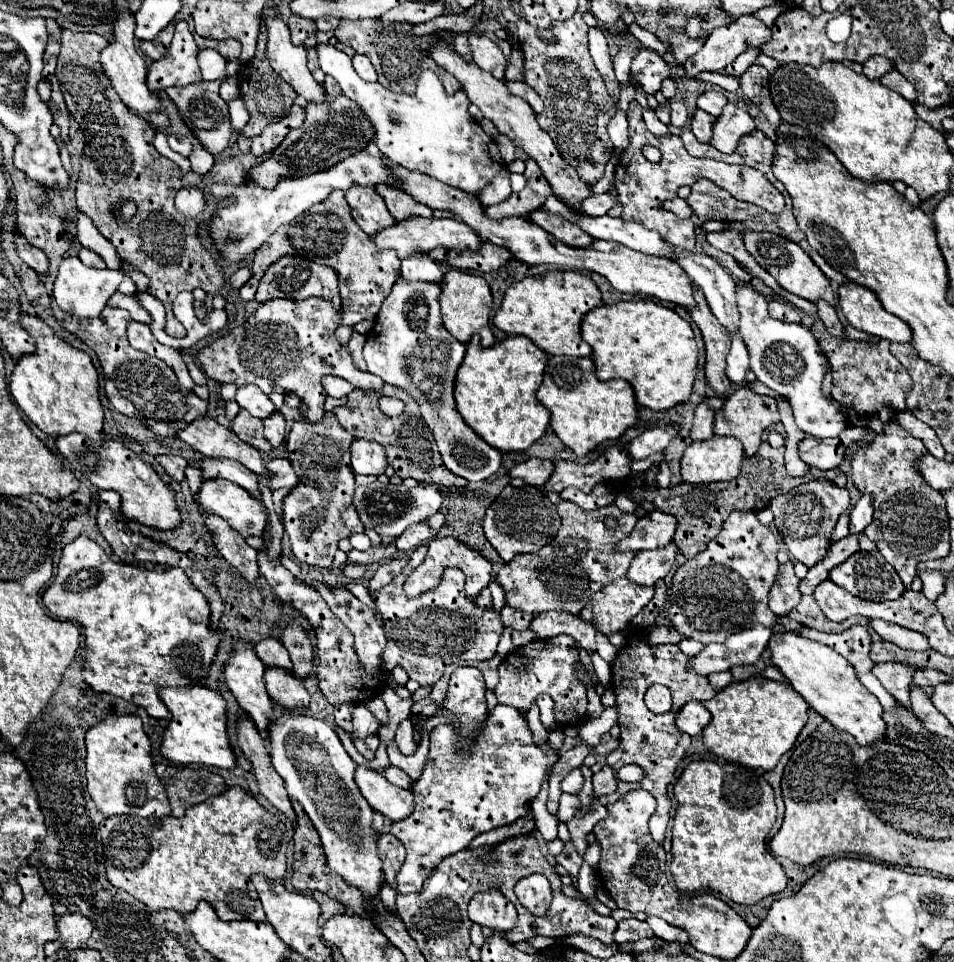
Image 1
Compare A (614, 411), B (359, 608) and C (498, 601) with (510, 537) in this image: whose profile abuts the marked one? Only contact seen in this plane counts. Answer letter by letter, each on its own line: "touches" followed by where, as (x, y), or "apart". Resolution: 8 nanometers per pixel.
A: apart
B: apart
C: apart

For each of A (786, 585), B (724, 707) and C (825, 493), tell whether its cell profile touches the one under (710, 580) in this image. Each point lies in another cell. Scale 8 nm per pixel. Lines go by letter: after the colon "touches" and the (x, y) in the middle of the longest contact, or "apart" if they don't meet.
A: touches (768, 594)
B: apart
C: touches (777, 535)

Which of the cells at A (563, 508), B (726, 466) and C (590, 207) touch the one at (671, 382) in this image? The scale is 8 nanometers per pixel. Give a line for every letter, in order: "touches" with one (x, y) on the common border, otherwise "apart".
A: apart
B: apart
C: apart

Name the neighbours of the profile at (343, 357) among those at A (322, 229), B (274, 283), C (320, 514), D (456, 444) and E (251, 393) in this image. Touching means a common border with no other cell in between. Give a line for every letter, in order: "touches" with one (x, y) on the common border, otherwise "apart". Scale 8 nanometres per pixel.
A: touches (339, 317)
B: touches (303, 299)
C: touches (316, 421)
D: touches (377, 375)
E: touches (256, 386)

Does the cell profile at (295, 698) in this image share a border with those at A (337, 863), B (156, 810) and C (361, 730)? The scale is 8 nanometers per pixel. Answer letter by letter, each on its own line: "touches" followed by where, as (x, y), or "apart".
A: touches (294, 709)
B: apart
C: apart

